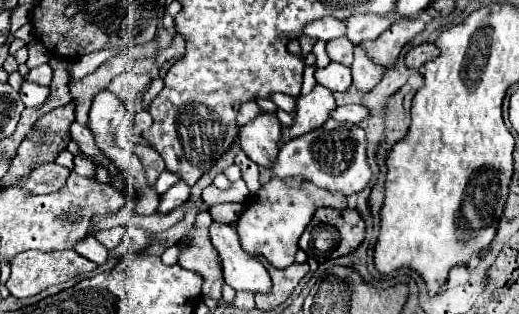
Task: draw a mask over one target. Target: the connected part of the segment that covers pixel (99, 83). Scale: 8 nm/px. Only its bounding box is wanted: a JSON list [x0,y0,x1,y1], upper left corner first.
[69,56,129,128]

